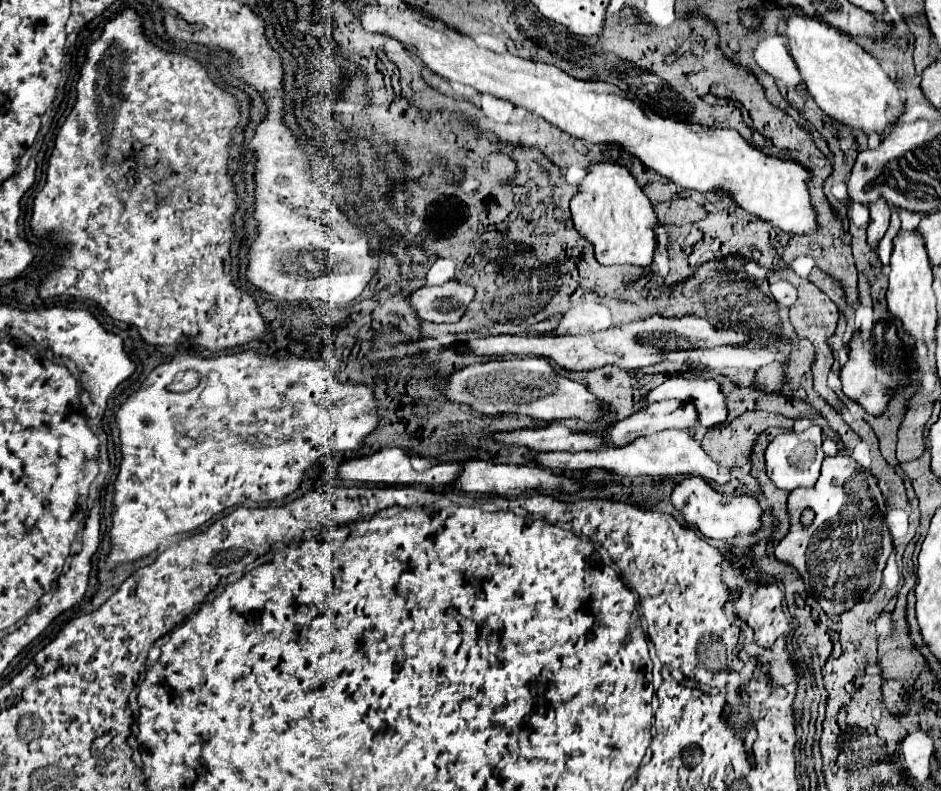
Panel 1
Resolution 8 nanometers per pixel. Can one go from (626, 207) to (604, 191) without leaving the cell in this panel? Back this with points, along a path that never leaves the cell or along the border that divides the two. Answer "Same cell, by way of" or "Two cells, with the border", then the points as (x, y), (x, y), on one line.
Same cell, by way of (615, 197)

